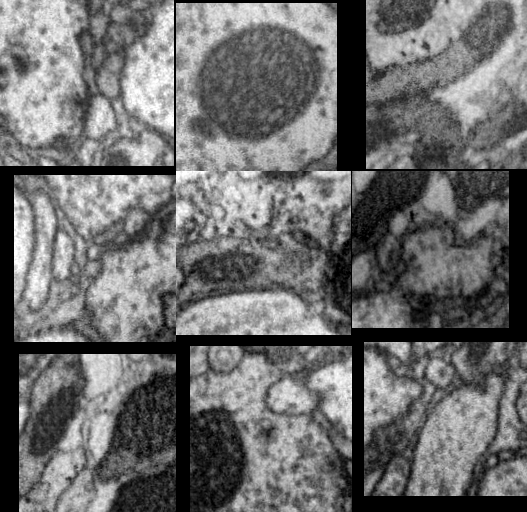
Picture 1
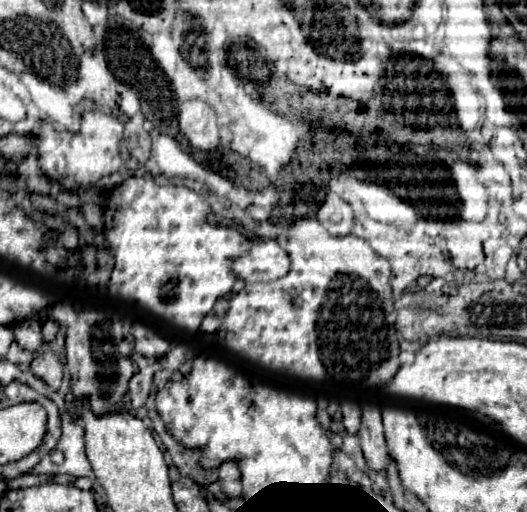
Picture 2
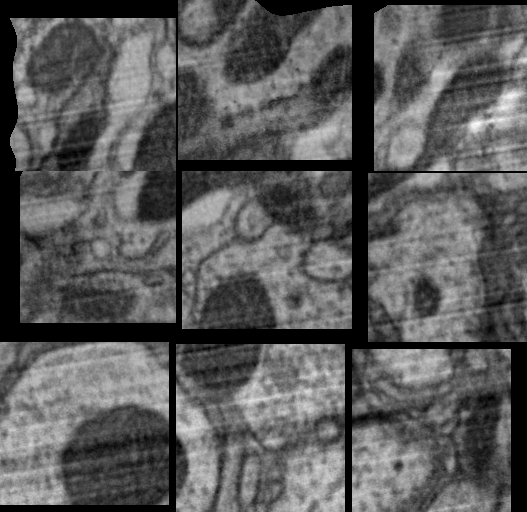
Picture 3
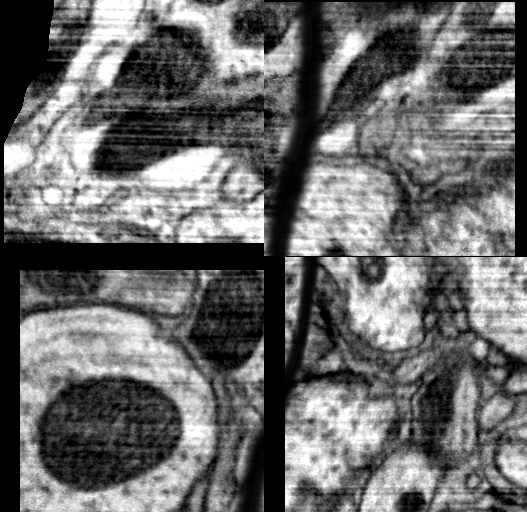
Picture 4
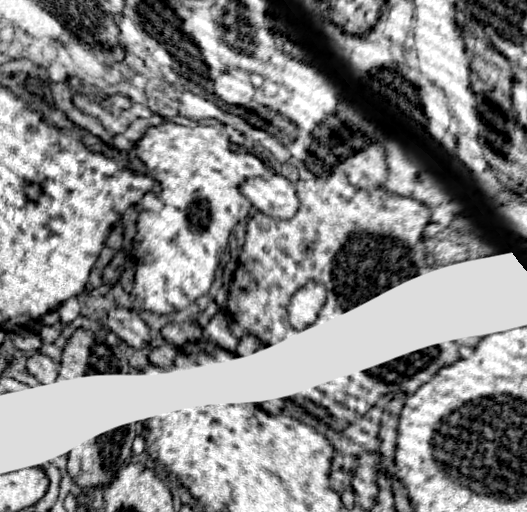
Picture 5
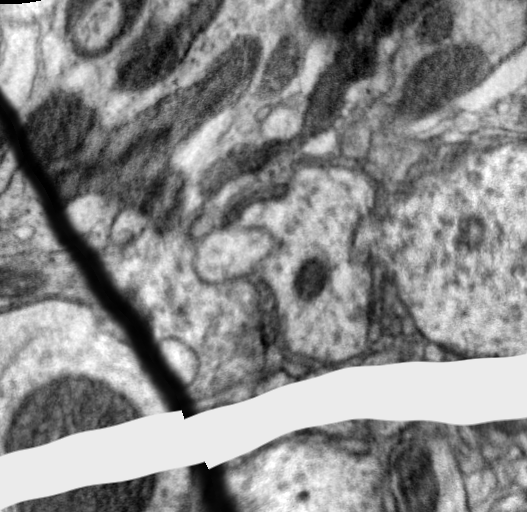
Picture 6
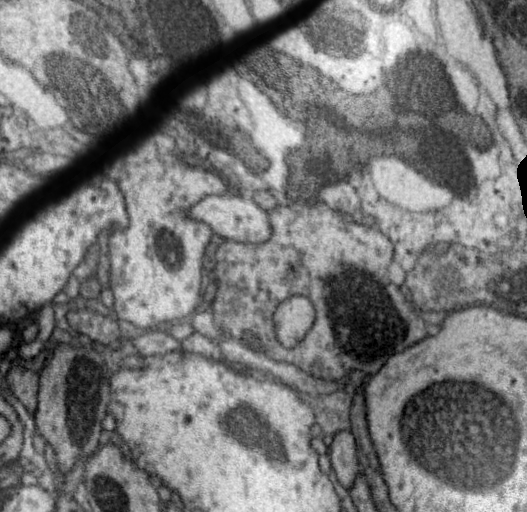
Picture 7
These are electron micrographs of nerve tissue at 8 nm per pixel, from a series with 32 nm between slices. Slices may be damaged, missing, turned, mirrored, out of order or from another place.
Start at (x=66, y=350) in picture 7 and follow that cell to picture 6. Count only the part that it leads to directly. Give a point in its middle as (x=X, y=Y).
(x=428, y=483)

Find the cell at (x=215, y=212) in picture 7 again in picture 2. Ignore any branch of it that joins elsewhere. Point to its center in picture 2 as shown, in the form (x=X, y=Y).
(x=264, y=262)

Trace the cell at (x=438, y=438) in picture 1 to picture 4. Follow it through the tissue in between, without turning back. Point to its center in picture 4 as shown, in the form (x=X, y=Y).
(x=397, y=498)

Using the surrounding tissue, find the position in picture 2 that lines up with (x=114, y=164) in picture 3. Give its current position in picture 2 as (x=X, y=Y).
(x=482, y=123)

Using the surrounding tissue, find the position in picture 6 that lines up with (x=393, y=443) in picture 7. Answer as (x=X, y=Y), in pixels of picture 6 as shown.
(x=160, y=498)

